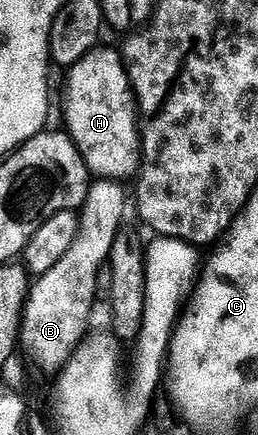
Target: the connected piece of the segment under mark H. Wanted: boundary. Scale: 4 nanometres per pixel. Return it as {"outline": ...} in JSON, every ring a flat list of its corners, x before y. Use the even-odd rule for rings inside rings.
{"outline":[[105,45,89,51,77,65,69,68,66,79,66,127,71,139,82,154,91,176,99,180,126,181,126,178,137,176,143,162,142,141,140,138,140,112,136,102,134,86,130,84,130,74,126,72,126,61]]}

